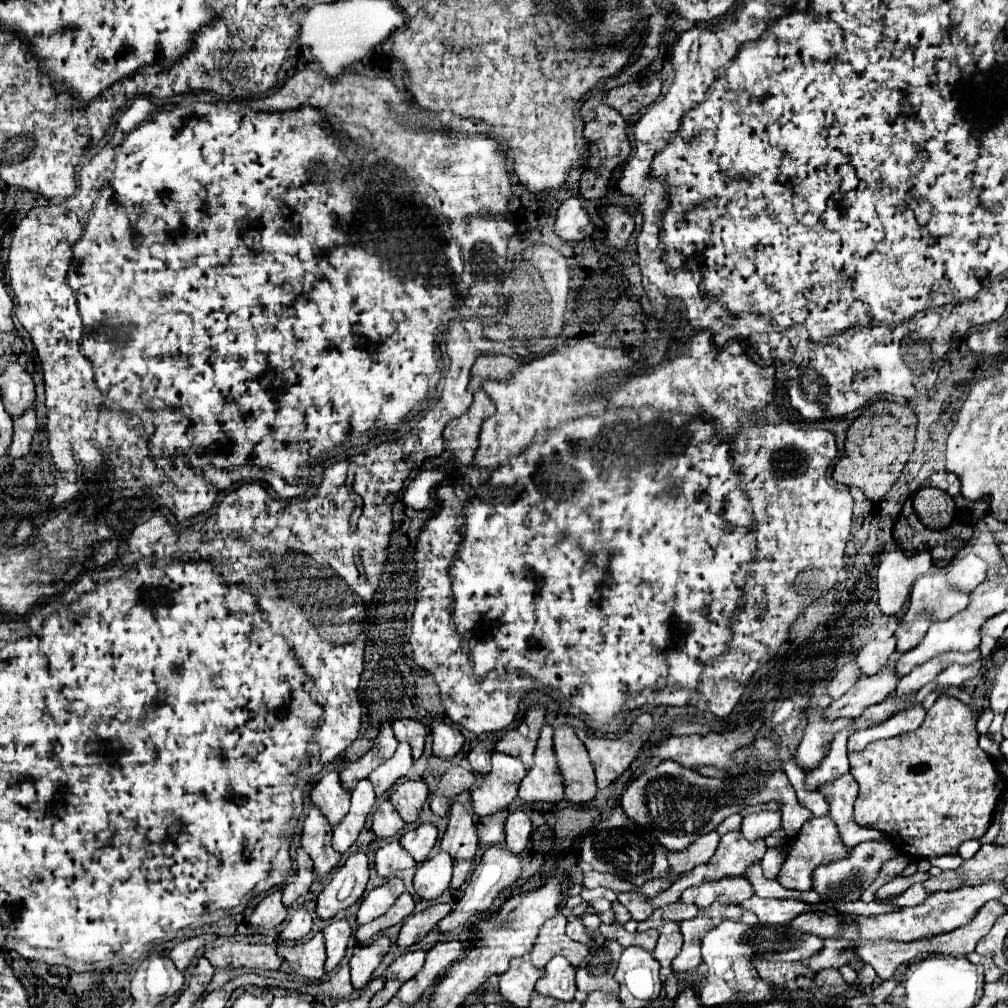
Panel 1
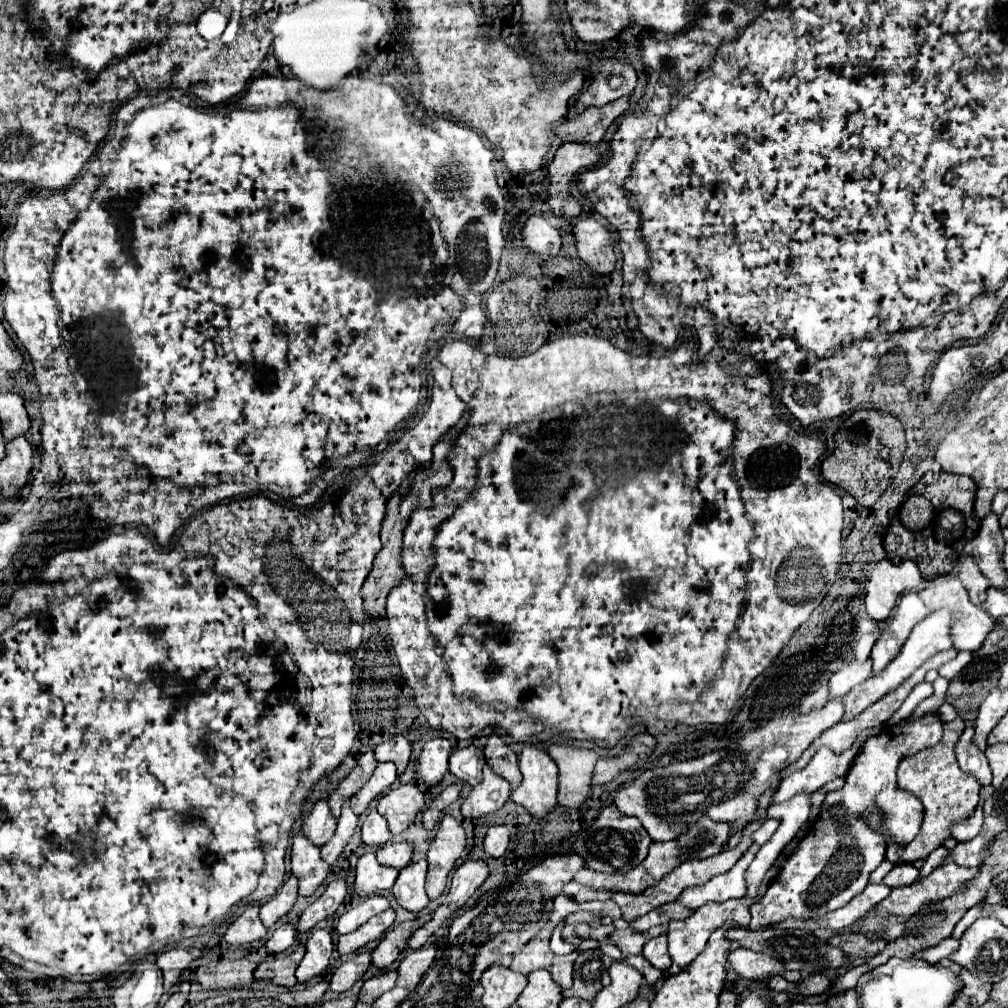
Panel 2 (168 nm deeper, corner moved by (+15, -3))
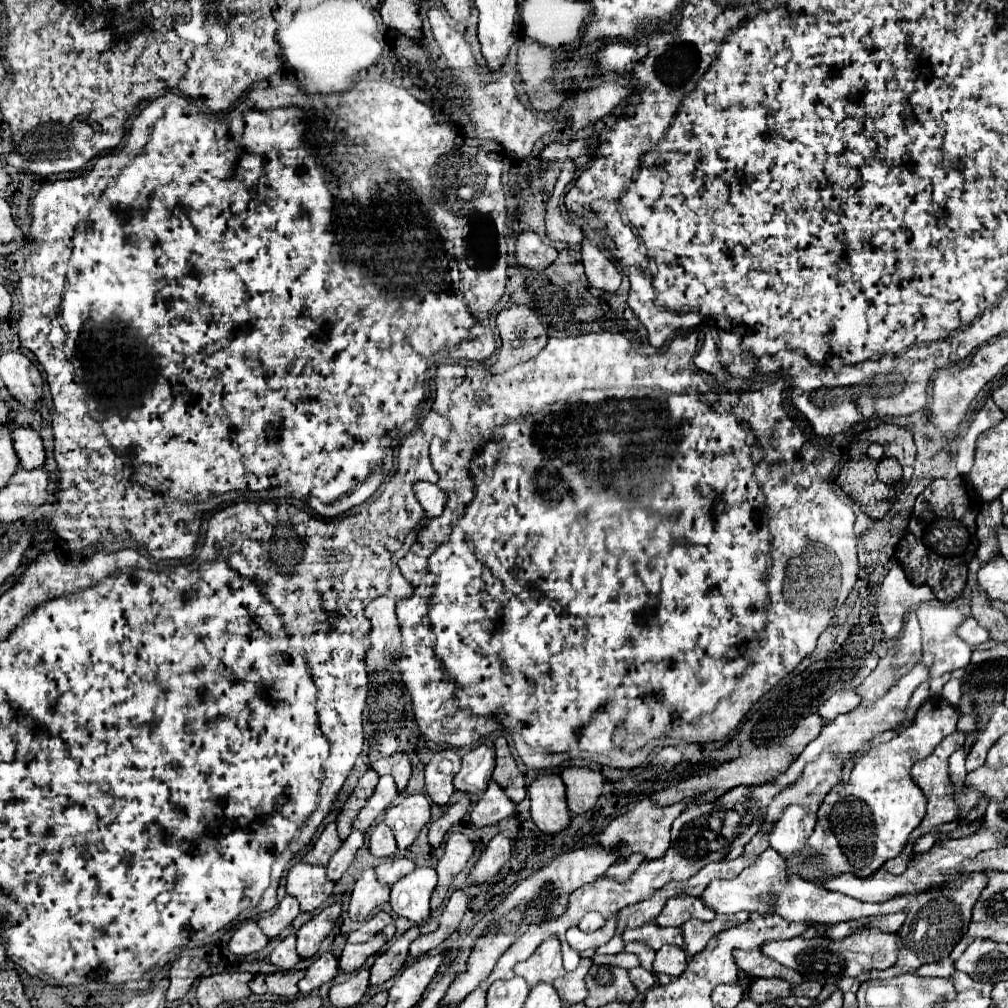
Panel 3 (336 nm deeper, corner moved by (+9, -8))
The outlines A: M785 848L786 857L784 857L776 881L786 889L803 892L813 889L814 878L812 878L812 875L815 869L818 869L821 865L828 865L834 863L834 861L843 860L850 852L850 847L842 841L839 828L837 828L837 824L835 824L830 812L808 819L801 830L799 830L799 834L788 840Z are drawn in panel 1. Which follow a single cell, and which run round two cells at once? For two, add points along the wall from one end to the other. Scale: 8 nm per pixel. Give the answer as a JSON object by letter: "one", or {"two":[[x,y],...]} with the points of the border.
{"A":"one"}

